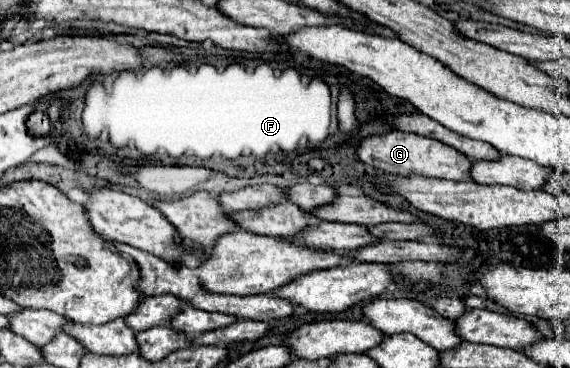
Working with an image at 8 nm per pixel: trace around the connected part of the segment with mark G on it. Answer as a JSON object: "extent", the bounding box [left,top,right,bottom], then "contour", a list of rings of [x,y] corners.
{"extent":[357,131,471,181],"contour":[[[389,131],[383,135],[371,135],[361,139],[357,147],[359,161],[375,167],[379,173],[387,175],[425,175],[425,177],[437,177],[437,179],[453,179],[453,181],[469,181],[469,165],[471,161],[455,151],[453,147],[447,147],[439,141],[401,133],[401,131]]]}

